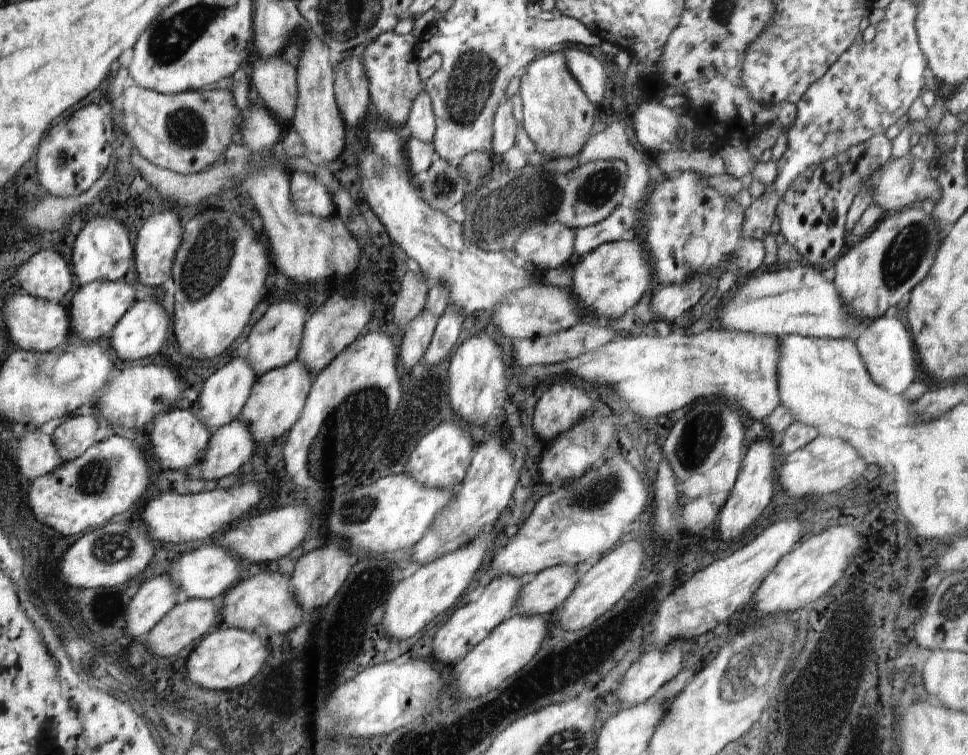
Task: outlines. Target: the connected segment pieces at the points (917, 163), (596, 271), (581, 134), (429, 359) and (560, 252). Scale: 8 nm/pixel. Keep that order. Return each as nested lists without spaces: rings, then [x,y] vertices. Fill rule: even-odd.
[[[906,154],[902,158],[888,162],[884,168],[876,170],[864,183],[873,192],[873,203],[880,205],[884,210],[897,210],[910,206],[912,202],[933,200],[936,204],[941,197],[940,187],[936,180],[930,177],[928,163],[923,160],[914,160],[913,156]]]
[[[642,240],[602,243],[574,267],[572,284],[568,288],[572,288],[578,304],[590,310],[594,318],[618,320],[652,287],[651,261],[648,264],[649,256],[646,256],[648,252]]]
[[[541,52],[526,66],[519,84],[520,98],[522,98],[523,127],[530,140],[535,144],[535,150],[546,154],[550,158],[576,156],[591,137],[592,125],[599,113],[593,102],[582,92],[576,79],[570,74],[565,58],[561,52]]]
[[[450,306],[442,313],[442,316],[437,320],[429,347],[423,356],[423,360],[428,366],[440,364],[448,356],[448,352],[456,344],[463,321],[464,317],[460,319]]]
[[[556,221],[548,224],[532,223],[515,240],[513,247],[516,260],[522,264],[530,263],[536,269],[558,268],[573,254],[573,229]]]

